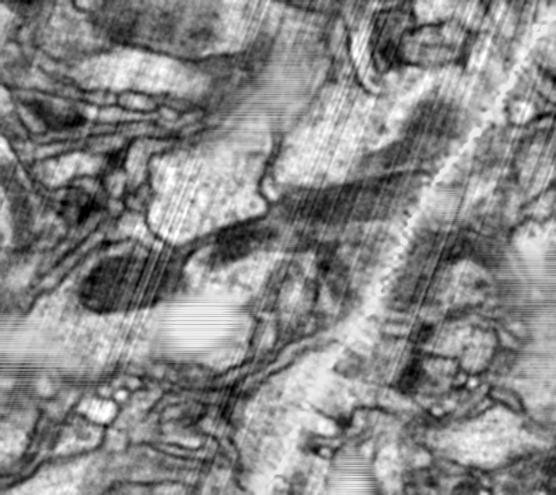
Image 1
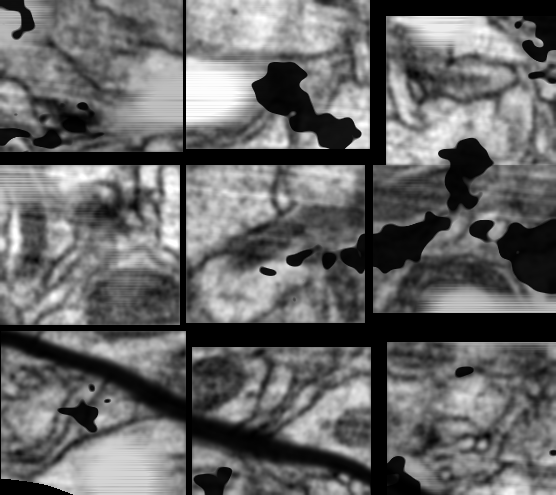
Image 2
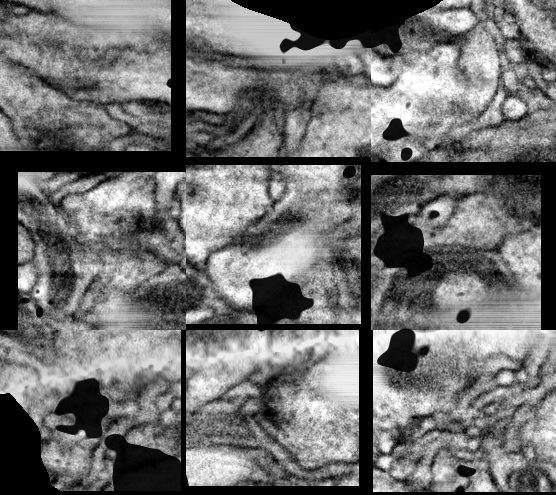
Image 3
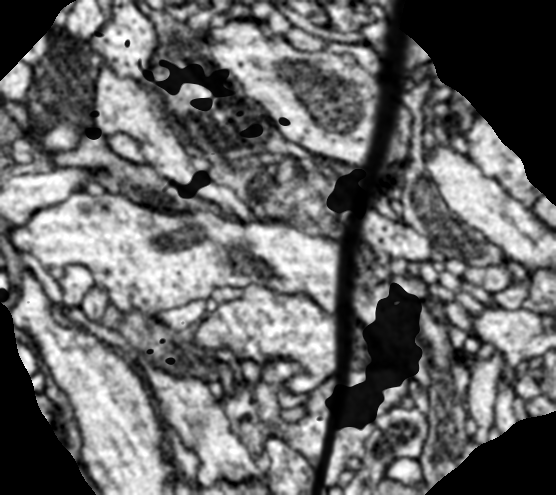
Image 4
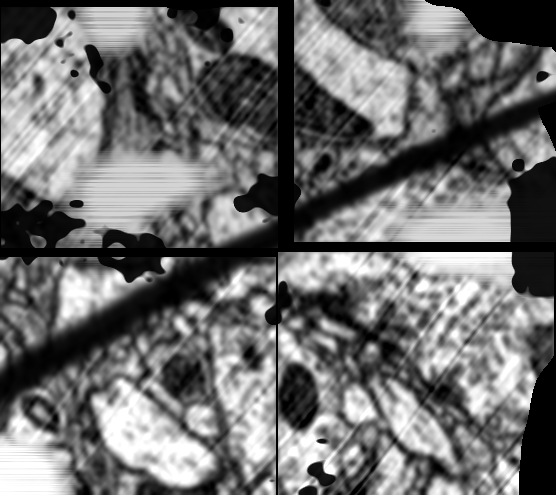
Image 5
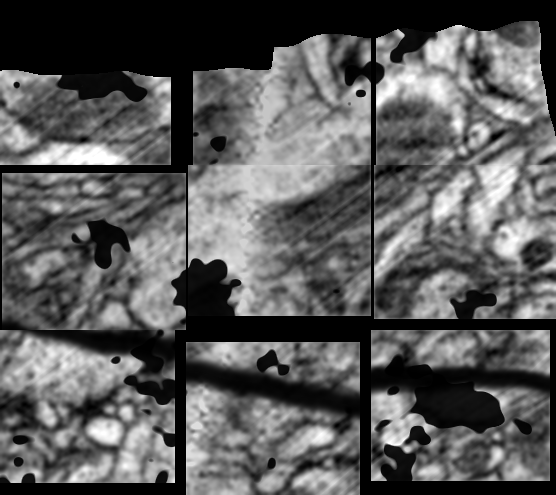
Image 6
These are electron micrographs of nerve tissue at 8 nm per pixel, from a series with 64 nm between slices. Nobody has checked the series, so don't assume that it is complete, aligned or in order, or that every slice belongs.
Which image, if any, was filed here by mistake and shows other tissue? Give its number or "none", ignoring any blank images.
5

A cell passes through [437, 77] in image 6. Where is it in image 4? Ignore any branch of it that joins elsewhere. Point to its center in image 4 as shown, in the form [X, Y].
[149, 259]

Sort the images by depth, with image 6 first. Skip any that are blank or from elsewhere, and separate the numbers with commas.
6, 1, 2, 3, 4

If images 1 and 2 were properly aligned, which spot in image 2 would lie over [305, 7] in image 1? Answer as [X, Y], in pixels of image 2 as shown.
[327, 1]

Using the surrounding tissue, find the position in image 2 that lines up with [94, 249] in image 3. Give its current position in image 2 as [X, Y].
[69, 221]

